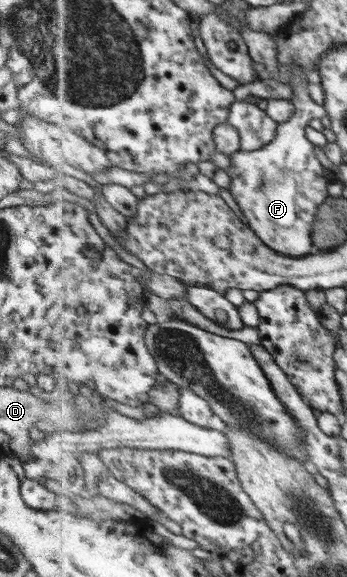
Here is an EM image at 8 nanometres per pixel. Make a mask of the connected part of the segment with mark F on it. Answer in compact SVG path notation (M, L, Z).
M295 61L287 68L291 67L294 69L294 77L291 78L290 85L294 91L292 101L296 103L296 114L285 124L279 124L278 137L269 146L264 146L263 149L258 151L241 150L232 154L232 166L226 170L232 177L232 189L230 191L249 220L249 225L257 231L257 234L265 240L266 244L269 244L276 251L287 256L301 258L317 250L313 236L314 227L318 221L318 213L321 211L320 205L330 195L328 193L330 179L326 175L326 169L324 169L320 157L316 157L314 147L317 146L307 135L307 130L308 125L314 119L321 119L330 115L330 113L324 104L320 105L310 97L310 89L308 89L308 83L306 83L306 77L304 77L304 67Z

